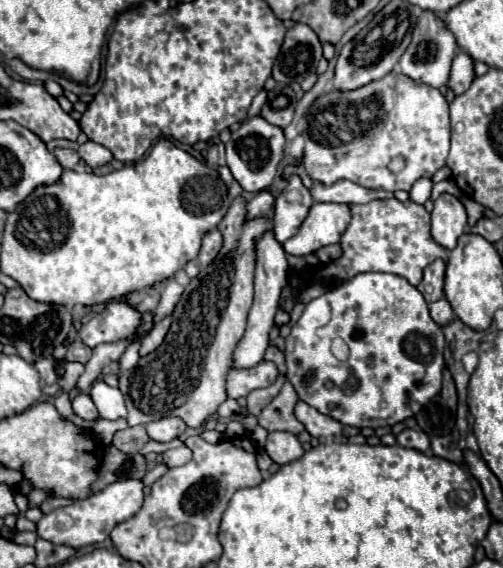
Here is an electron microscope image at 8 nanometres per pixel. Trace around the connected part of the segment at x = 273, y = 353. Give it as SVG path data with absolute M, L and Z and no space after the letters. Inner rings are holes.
M269 346L265 353L265 360L273 361L277 364L281 374L286 374L286 365L284 354L275 346Z

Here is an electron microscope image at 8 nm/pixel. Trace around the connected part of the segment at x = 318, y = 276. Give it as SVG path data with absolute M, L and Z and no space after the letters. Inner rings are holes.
M396 198L372 200L368 204L352 204L352 222L340 240L342 256L318 270L314 270L308 288L304 288L298 298L308 302L324 294L330 286L342 284L344 280L360 272L390 272L404 276L412 286L422 282L422 272L436 258L446 260L446 248L436 244L430 236L430 214L424 206L410 200L400 202Z

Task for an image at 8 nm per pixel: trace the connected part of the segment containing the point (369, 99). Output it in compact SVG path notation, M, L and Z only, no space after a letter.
M390 72L360 90L352 90L352 94L332 90L318 98L308 112L308 130L304 140L302 164L312 180L328 186L338 180L352 180L372 190L410 190L418 178L432 178L432 174L446 164L450 144L448 102L436 88L416 86L416 82L408 82L402 74Z

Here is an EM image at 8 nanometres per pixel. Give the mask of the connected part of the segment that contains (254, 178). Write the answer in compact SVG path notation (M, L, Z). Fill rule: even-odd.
M262 116L250 118L232 134L230 142L226 144L226 162L228 162L228 168L232 170L232 176L240 182L240 186L246 192L256 194L270 186L270 182L274 180L274 176L278 172L284 144L286 144L286 140L284 140L282 128L266 122Z

